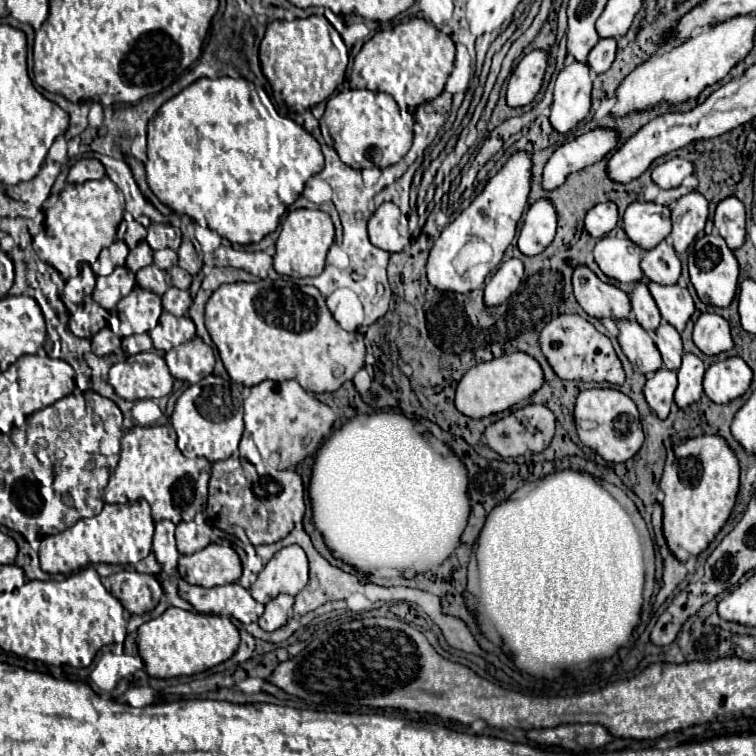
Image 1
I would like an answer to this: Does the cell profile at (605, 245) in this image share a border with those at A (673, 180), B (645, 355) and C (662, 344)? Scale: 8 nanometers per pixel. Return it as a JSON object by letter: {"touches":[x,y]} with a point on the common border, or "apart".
{"A":"apart","B":"apart","C":"apart"}

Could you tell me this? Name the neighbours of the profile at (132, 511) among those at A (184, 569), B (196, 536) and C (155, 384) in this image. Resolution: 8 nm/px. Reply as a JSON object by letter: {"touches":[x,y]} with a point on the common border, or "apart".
{"A":"apart","B":"apart","C":"apart"}

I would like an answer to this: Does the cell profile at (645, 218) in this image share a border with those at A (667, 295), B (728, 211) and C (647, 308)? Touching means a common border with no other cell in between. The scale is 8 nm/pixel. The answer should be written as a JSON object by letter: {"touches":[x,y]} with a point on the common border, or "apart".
{"A":"apart","B":"apart","C":"apart"}

